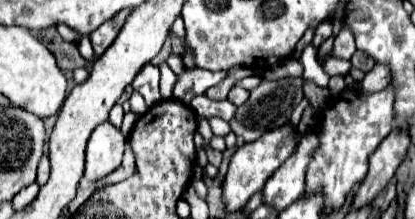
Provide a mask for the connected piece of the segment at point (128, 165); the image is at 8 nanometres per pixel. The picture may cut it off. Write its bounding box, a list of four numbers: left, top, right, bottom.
[101,145,135,183]

